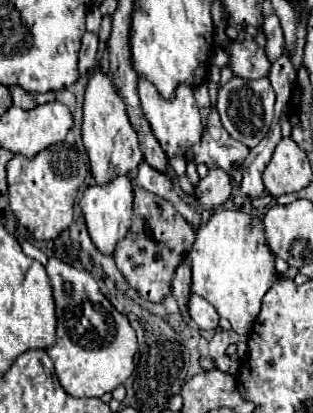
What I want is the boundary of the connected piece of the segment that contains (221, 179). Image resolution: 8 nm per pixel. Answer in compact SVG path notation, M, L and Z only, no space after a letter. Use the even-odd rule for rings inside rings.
M211 169L195 187L195 199L203 209L223 205L231 195L231 177L221 169Z

